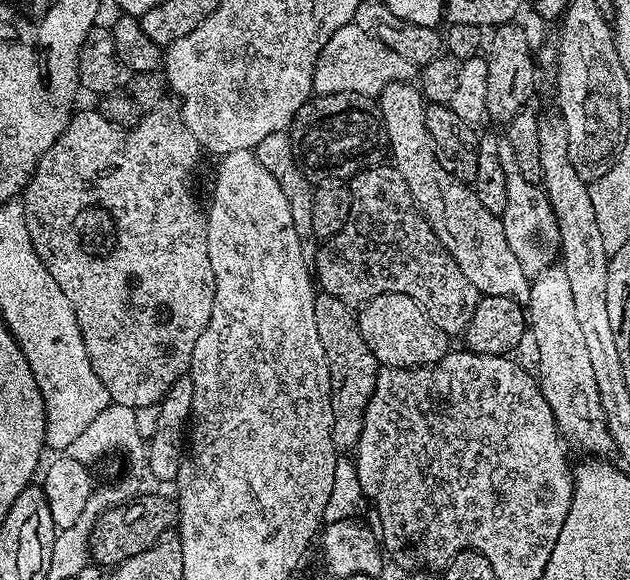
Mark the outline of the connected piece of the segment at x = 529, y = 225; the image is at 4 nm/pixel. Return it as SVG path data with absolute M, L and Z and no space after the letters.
M505 138L498 140L498 153L508 186L508 206L504 206L504 214L501 216L504 238L508 238L508 247L520 261L520 270L524 270L526 276L533 278L544 274L544 270L555 267L559 259L562 243L558 220L554 217L545 191L539 185L528 182L524 174L520 174L520 166L512 154L512 146L508 146Z

